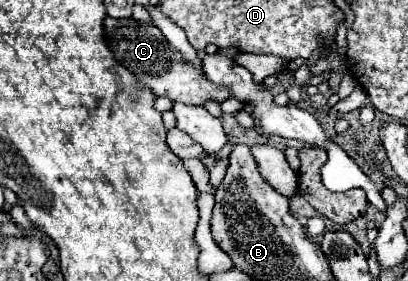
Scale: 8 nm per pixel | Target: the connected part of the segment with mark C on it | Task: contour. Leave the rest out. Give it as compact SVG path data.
M105 17L103 21L105 29L105 41L109 49L113 51L115 59L129 69L139 83L149 87L153 95L157 97L169 97L173 103L185 103L185 105L203 105L207 99L223 101L229 95L225 89L213 87L197 69L193 69L191 63L187 63L179 51L175 51L163 33L155 25L145 25L139 21L117 21L111 17Z

